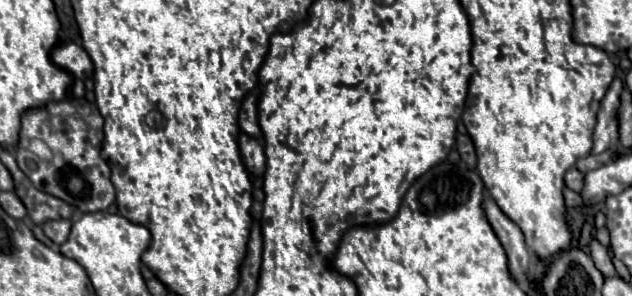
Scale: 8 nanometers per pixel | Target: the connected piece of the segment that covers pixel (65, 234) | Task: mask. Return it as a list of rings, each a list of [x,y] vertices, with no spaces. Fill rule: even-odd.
[[[55,220],[55,222],[45,222],[43,224],[43,232],[55,242],[55,244],[63,244],[69,238],[71,232],[71,220]]]

